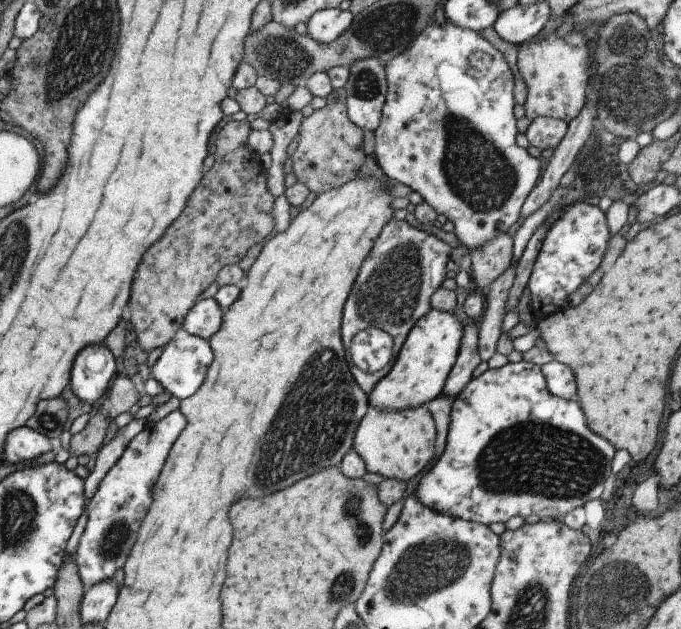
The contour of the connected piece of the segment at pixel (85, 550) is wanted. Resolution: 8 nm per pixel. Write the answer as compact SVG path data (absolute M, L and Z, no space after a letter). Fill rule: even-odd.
M179 410L169 412L159 422L146 424L143 430L129 441L123 454L115 460L115 464L97 484L93 496L85 502L84 511L89 516L73 556L79 582L85 590L105 578L111 579L114 572L123 568L123 564L127 562L127 556L137 540L137 530L151 506L151 488L159 478L171 444L183 428L185 418Z

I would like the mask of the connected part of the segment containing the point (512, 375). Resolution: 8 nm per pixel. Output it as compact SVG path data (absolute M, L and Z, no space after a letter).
M520 362L508 363L497 369L485 370L483 374L480 374L477 378L471 378L463 386L463 390L461 390L460 394L457 394L457 398L452 402L449 416L447 439L442 454L431 467L419 476L418 481L411 486L408 493L412 493L415 496L415 500L423 502L423 506L427 506L431 510L437 510L440 514L481 525L505 523L512 516L520 516L524 519L527 516L535 515L539 518L539 521L559 521L565 514L568 514L571 510L575 510L575 508L582 507L589 500L599 499L603 491L603 482L605 482L605 479L612 472L609 464L612 464L613 452L615 452L613 446L607 444L603 438L595 436L587 428L583 412L581 412L577 400L563 400L563 398L551 395L551 392L547 390L540 368L537 366Z

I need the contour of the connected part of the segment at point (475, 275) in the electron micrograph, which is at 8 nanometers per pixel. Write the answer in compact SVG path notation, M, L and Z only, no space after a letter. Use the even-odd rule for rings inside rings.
M511 231L483 242L482 246L469 250L471 259L471 280L479 290L486 290L491 282L495 281L507 270L512 258Z

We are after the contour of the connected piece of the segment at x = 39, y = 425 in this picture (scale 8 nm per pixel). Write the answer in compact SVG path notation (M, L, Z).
M62 397L41 400L25 426L47 439L59 437L65 430L68 410L69 406Z

